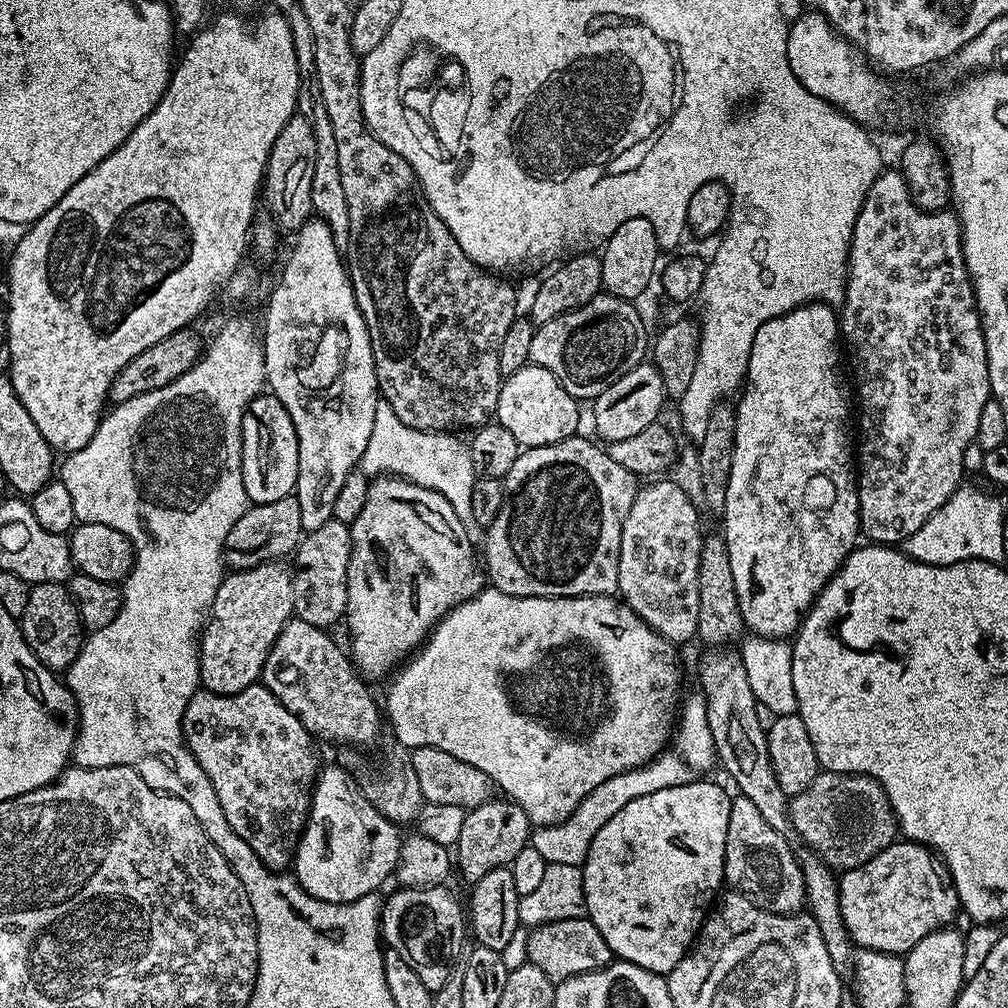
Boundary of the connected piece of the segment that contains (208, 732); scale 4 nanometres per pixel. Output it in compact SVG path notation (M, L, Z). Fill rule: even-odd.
M257 682L238 694L219 696L217 692L197 691L190 698L184 715L184 743L190 754L206 770L206 778L214 786L218 794L218 802L222 802L222 810L226 814L226 822L234 826L234 834L245 840L258 854L258 858L267 868L284 870L293 863L296 845L300 842L300 833L308 822L308 810L312 807L310 789L315 785L316 777L322 764L316 761L314 737L308 733L306 726L298 722L274 694Z

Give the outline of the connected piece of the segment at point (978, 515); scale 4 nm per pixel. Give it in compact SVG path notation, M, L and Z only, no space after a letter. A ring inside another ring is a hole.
M958 487L941 508L934 510L934 514L904 540L902 551L911 560L939 568L967 560L1000 564L1004 556L1004 508L980 488Z

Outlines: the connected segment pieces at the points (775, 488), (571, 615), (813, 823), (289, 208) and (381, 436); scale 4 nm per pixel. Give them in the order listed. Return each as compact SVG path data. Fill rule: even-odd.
M803 304L784 316L766 322L754 334L754 346L750 350L748 375L742 391L740 404L735 405L736 433L734 434L734 458L730 466L730 482L726 486L726 506L722 513L724 530L722 537L729 551L730 565L734 572L734 589L737 590L737 604L740 607L743 627L749 633L773 638L788 638L800 629L808 611L815 604L824 585L832 575L844 565L852 549L861 539L860 530L860 494L858 476L854 471L854 456L848 453L852 440L848 437L848 392L843 388L844 376L840 373L840 348L842 352L842 333L837 313L829 305Z
M491 586L485 587L474 598L470 598L466 602L454 609L453 612L447 612L440 623L432 629L427 640L420 645L418 651L391 677L392 685L388 688L388 708L386 704L386 720L392 723L392 732L396 735L395 743L409 750L414 748L437 748L438 750L446 750L446 754L454 754L454 758L462 758L462 762L470 762L470 766L478 766L478 770L482 770L482 774L486 774L492 780L493 785L497 789L500 788L505 797L513 800L518 806L522 806L522 810L526 810L529 825L541 826L550 824L560 824L564 819L569 819L574 814L575 808L592 790L602 785L607 779L614 778L624 771L634 770L636 767L642 767L644 764L650 763L657 756L661 755L669 747L670 741L674 736L674 725L678 719L678 705L682 700L682 691L680 692L680 664L676 661L677 649L672 641L659 636L653 628L648 627L646 622L642 622L642 618L638 618L638 614L634 614L634 610L630 610L623 600L615 595L611 596L511 596L505 592Z
M821 771L802 794L791 797L788 819L791 831L796 831L803 843L833 870L862 866L891 846L898 836L890 798L872 776Z
M299 114L291 116L282 126L282 134L274 142L268 155L268 165L264 167L262 181L262 200L268 203L267 215L281 229L295 233L310 219L312 199L310 186L314 182L314 158L316 157L316 143L314 130L306 117Z
M380 398L376 401L374 430L370 430L370 442L358 465L359 471L369 478L382 475L398 476L418 486L426 486L446 498L454 506L454 514L466 526L473 523L471 516L471 495L478 479L468 444L460 441L456 434L446 432L423 432L406 426L387 402Z

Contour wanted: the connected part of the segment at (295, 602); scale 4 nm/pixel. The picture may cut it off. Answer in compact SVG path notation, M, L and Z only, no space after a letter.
M333 518L326 526L307 533L294 553L295 571L292 572L292 606L301 620L325 630L331 629L336 619L348 611L348 563L352 549L349 525Z

